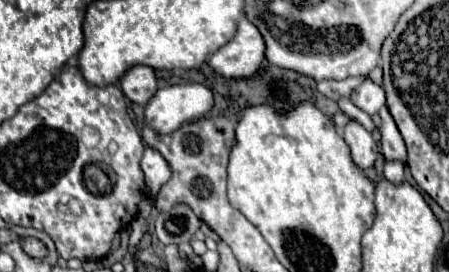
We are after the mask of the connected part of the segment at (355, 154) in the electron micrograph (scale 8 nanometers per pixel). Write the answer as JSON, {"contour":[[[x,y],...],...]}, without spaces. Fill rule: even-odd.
{"contour":[[[349,121],[345,127],[345,135],[343,139],[347,141],[347,145],[351,147],[351,159],[359,169],[369,169],[373,167],[375,159],[377,159],[377,143],[373,139],[373,135],[357,121]]]}

